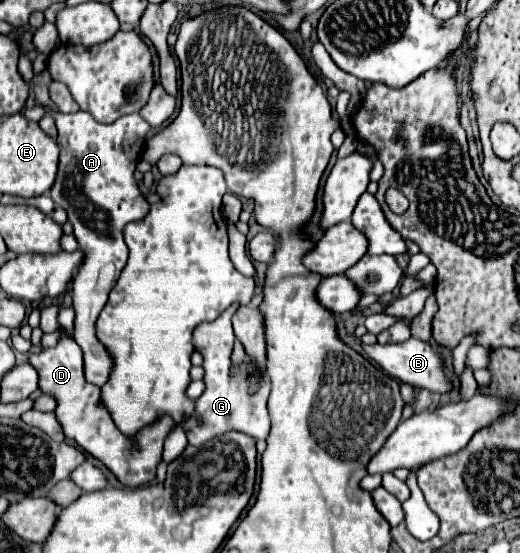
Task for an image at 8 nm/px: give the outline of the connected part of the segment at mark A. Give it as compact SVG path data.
M83 110L75 114L51 112L51 116L59 130L57 144L61 150L51 198L67 210L75 238L85 250L83 266L73 280L73 310L77 314L73 336L83 350L87 382L103 386L113 368L113 356L109 356L109 350L97 340L95 322L111 288L125 268L127 244L123 240L123 228L129 222L143 220L149 212L149 202L141 194L133 176L137 162L141 160L149 124L139 114L121 116L113 124L101 124Z

